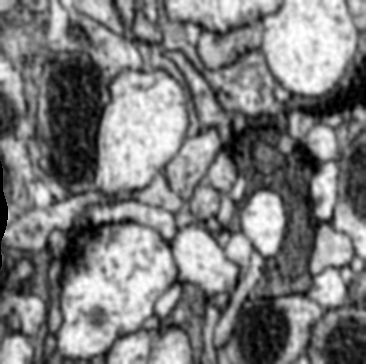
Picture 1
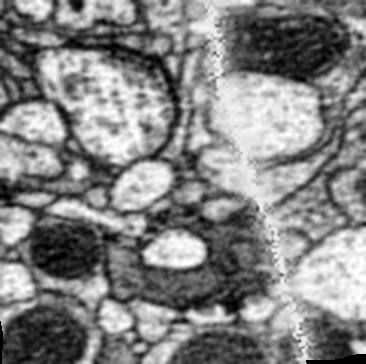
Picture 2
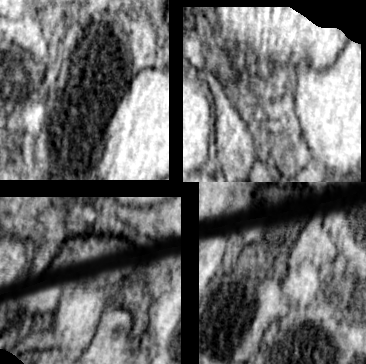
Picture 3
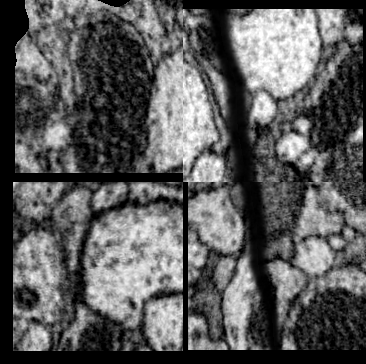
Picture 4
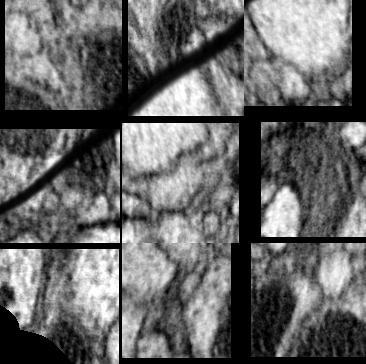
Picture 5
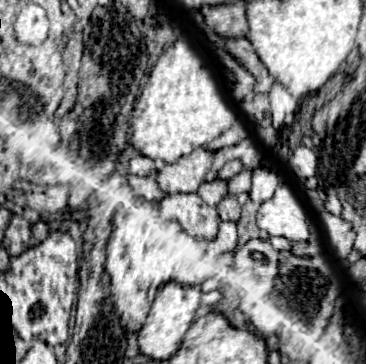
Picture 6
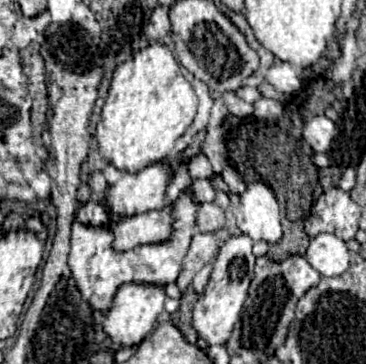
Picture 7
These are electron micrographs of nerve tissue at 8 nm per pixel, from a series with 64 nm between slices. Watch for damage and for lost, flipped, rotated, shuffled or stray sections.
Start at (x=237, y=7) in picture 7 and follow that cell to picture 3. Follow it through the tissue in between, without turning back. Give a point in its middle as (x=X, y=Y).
(x=267, y=80)

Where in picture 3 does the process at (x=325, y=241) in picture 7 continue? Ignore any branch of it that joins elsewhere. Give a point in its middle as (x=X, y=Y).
(x=303, y=284)

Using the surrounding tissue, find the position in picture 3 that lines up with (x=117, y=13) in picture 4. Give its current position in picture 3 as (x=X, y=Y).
(x=116, y=11)

